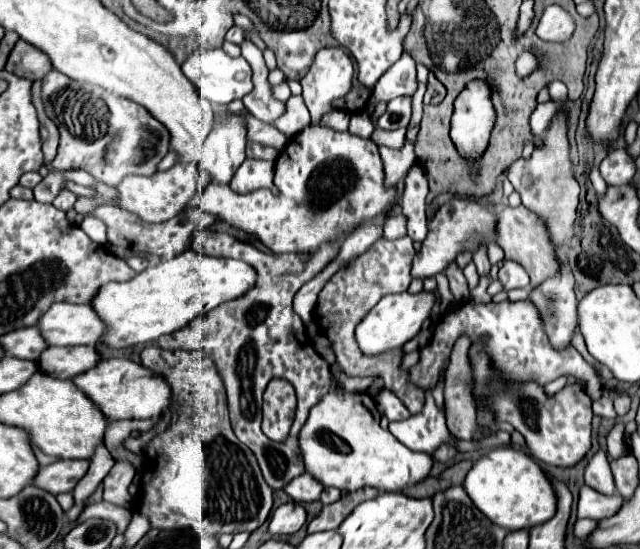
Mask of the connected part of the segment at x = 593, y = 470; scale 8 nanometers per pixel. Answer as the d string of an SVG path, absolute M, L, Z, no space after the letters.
M597 451L587 467L585 467L585 485L589 485L591 489L603 493L603 495L613 495L615 493L615 483L613 483L613 475L605 457L605 451Z

